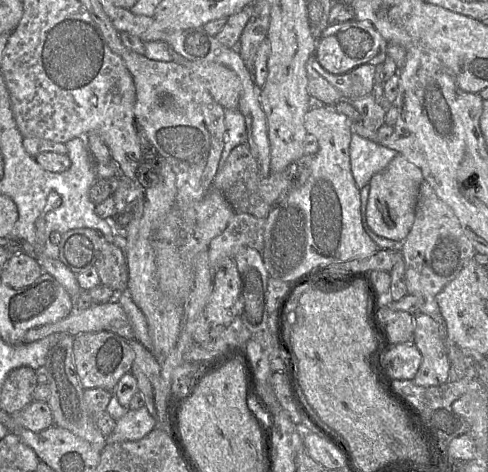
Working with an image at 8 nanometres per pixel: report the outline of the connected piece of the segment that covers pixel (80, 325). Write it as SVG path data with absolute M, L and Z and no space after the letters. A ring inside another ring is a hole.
M116 303L92 304L87 309L73 309L65 318L28 330L22 343L32 343L52 334L76 336L84 332L110 331L126 340L135 339L134 331L122 306Z

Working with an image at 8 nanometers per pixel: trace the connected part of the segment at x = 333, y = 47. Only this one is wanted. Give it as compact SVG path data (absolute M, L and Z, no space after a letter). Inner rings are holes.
M336 34L318 39L315 57L327 72L332 74L347 73L363 64L368 64L371 58L354 59L347 56L337 39Z

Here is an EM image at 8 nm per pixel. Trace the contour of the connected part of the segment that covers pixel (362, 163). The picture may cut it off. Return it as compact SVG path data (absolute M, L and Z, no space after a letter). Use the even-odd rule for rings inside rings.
M353 133L350 142L351 171L360 191L369 184L371 177L383 171L397 154L395 150Z

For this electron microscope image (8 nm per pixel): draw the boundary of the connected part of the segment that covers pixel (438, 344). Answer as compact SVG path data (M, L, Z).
M424 313L414 314L414 323L414 344L421 353L421 364L412 381L423 387L446 383L450 379L450 361L442 326Z

